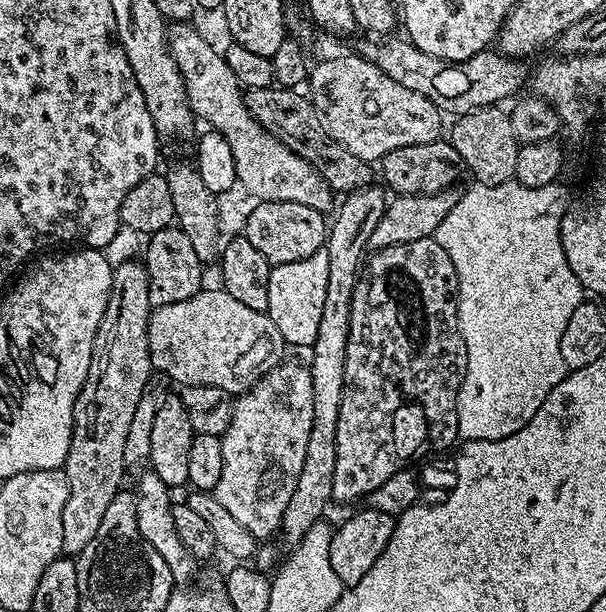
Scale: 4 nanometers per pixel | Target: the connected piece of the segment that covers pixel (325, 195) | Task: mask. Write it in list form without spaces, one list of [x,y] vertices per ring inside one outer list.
[[[188,22],[173,23],[168,28],[168,49],[182,74],[193,117],[200,119],[201,116],[211,131],[221,132],[226,142],[230,142],[239,187],[256,196],[252,198],[257,201],[302,202],[302,206],[327,213],[333,207],[334,199],[327,182],[320,177],[318,170],[314,170],[314,166],[310,166],[310,162],[294,154],[290,146],[283,144],[254,119],[248,108],[245,89],[240,87],[238,78],[234,78],[230,66],[226,66],[221,49],[216,49],[192,26]]]

